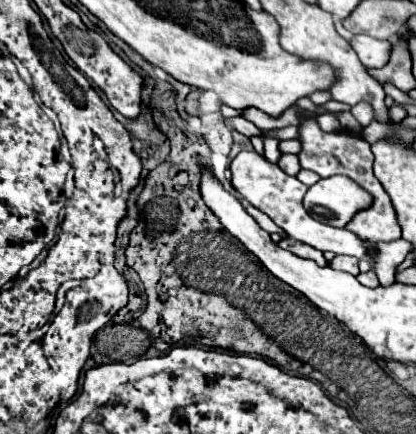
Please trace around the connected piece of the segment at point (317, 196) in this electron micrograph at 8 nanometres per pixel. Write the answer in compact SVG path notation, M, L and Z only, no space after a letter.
M348 176L322 178L304 196L304 208L310 216L336 228L344 228L354 214L370 208L372 202L374 196Z

